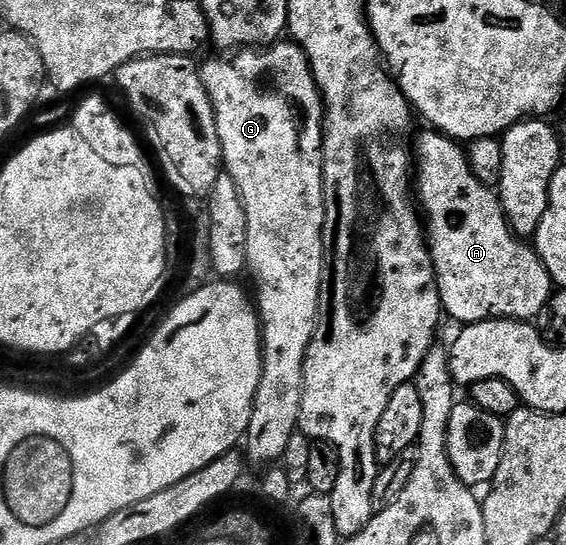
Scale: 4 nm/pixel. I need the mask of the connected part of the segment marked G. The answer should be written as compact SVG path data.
M279 41L279 42L277 42L277 43L275 43L275 44L273 44L273 45L267 45L267 46L265 46L265 47L263 47L263 48L261 48L261 49L242 49L242 50L239 50L239 51L238 51L238 52L237 52L237 53L234 53L234 54L231 54L231 55L230 55L230 56L229 56L229 57L226 57L226 58L222 58L222 59L210 59L210 60L208 60L208 61L207 61L207 63L206 63L206 64L205 64L205 63L204 63L204 62L203 62L203 63L202 63L202 64L201 64L201 67L200 67L200 70L201 70L201 72L202 72L202 80L203 80L203 81L204 81L204 85L205 85L205 86L206 86L206 88L207 88L207 89L208 89L208 93L209 93L209 94L210 94L210 99L211 99L211 100L212 100L212 101L213 101L213 102L214 102L214 112L215 112L215 113L216 113L216 129L217 129L217 130L218 130L218 132L219 132L219 133L220 133L220 141L221 141L221 142L222 142L222 157L223 157L223 160L224 160L224 171L225 171L225 174L227 174L227 175L231 175L231 176L232 176L232 177L233 177L233 179L234 179L234 180L235 180L235 181L236 181L236 185L237 185L237 186L238 186L238 188L239 188L239 189L240 189L240 195L241 195L241 197L242 197L242 200L243 200L243 201L244 201L244 211L245 211L245 212L246 212L246 213L248 213L248 241L247 241L247 242L246 242L246 248L247 248L247 249L248 249L248 271L249 271L249 274L251 274L251 273L252 273L252 274L254 274L254 287L255 287L255 289L256 289L256 290L258 290L258 295L257 295L257 294L256 294L256 310L257 310L257 313L258 313L258 318L259 318L259 319L261 319L261 320L262 320L262 377L261 377L261 379L260 379L260 385L259 385L259 386L258 386L258 389L257 389L257 391L256 391L256 397L255 397L255 398L254 398L254 408L253 408L253 409L252 409L252 417L251 417L251 418L250 418L250 424L249 424L249 425L248 425L248 429L247 429L247 430L246 430L246 434L245 434L245 436L244 436L244 448L245 448L245 447L246 447L246 451L247 451L247 452L246 452L246 451L245 451L245 454L246 454L246 455L247 455L247 456L248 456L248 459L249 459L249 455L248 455L248 454L250 454L250 459L251 459L251 461L252 461L252 462L254 462L254 463L255 463L255 465L256 465L256 466L258 466L258 467L262 467L262 468L261 468L261 469L266 469L266 468L269 468L269 467L270 467L270 466L271 466L271 465L274 465L274 464L277 464L277 463L278 463L278 462L279 462L279 460L281 460L281 457L282 457L282 454L284 454L284 452L286 452L286 450L287 450L287 449L288 449L288 441L292 441L292 437L293 437L293 436L294 436L294 435L297 435L297 434L299 434L299 429L298 429L298 422L299 422L299 421L300 421L300 405L301 405L301 404L302 404L302 394L303 394L303 393L304 393L304 365L305 365L305 364L306 364L306 354L307 354L307 353L308 353L308 349L309 349L309 348L310 348L310 342L311 342L311 341L312 341L312 340L313 340L313 339L314 339L314 333L315 333L315 331L317 331L317 329L318 329L318 324L319 324L319 322L320 322L320 312L321 312L321 311L322 311L322 310L323 310L323 307L324 307L324 264L325 264L325 263L326 263L326 262L327 262L327 259L328 259L328 251L327 251L327 248L326 248L326 247L325 247L325 246L324 246L324 232L325 232L325 230L326 230L326 194L325 194L325 193L324 193L324 185L323 185L323 184L322 184L322 132L323 132L323 130L324 130L324 104L323 104L323 101L322 101L322 93L321 93L321 91L319 91L319 89L318 89L318 82L316 82L316 81L315 81L315 79L314 79L314 74L313 74L313 73L312 73L312 69L311 69L311 68L310 68L310 62L309 62L309 61L308 61L308 57L307 57L307 56L306 56L306 55L305 55L305 54L304 54L304 53L303 53L303 52L302 52L302 49L301 49L301 47L299 47L299 46L298 46L298 44L297 44L297 43L295 43L295 42L293 42L293 41Z

